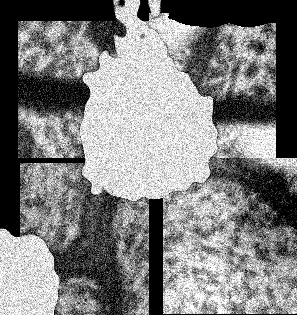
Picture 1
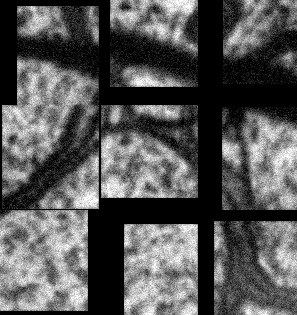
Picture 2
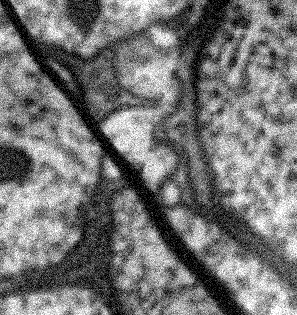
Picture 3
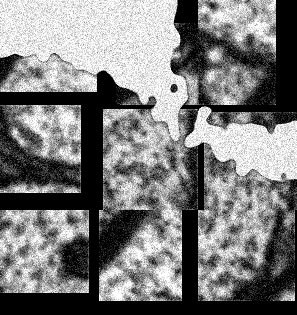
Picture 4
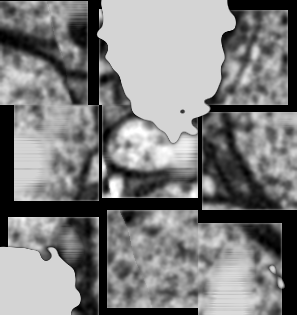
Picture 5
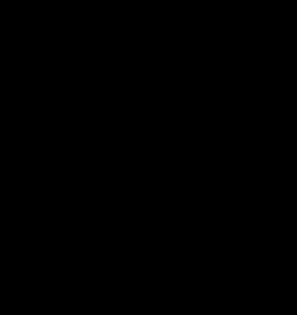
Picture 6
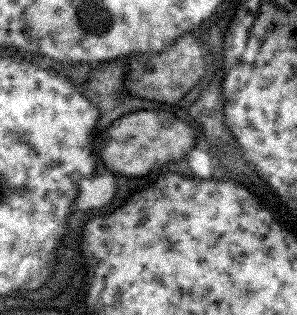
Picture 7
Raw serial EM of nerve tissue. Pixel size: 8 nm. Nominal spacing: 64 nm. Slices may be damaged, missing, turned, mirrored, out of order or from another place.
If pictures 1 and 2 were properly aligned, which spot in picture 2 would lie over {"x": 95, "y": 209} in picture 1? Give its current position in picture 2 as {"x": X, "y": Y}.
{"x": 244, "y": 244}

